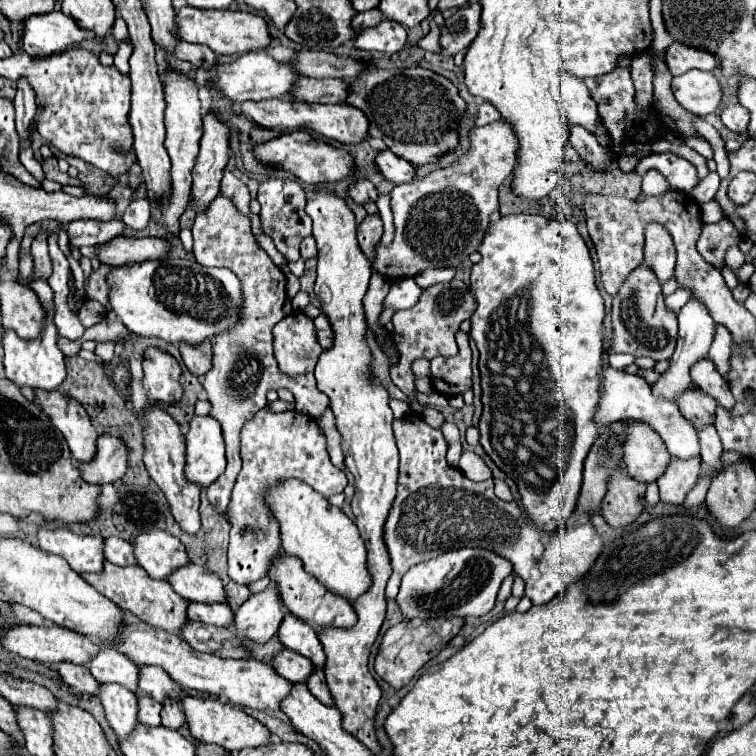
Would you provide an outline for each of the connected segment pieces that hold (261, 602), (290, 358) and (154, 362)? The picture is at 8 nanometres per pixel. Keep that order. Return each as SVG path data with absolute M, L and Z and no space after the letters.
M271 583L265 591L253 593L237 611L235 611L235 629L247 639L265 643L279 631L279 621L283 621L283 601L279 601L279 591Z
M293 311L281 319L281 323L273 327L273 337L279 371L295 377L315 369L323 347L317 341L313 319L303 311Z
M147 349L145 357L143 357L143 389L145 395L157 403L177 403L183 395L179 377L181 377L181 367L177 363L175 357L171 357L169 353L163 353L159 349Z

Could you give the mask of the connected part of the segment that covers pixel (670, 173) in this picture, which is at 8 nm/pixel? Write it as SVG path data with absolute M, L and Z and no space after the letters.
M661 153L661 155L649 155L643 157L635 169L637 175L645 175L649 169L657 169L675 191L687 191L693 193L693 189L699 183L697 169L693 163L689 163L683 157L677 157L675 153Z

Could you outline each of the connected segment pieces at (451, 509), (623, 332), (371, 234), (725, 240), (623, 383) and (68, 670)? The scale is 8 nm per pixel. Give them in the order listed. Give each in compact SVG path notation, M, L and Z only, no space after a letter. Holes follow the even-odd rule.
M409 413L393 423L399 449L397 497L385 523L385 547L393 573L387 581L387 599L399 593L401 577L417 563L463 547L495 551L513 563L515 573L525 581L525 595L533 605L549 603L561 589L563 579L543 559L543 531L537 529L515 501L501 501L493 493L493 481L471 481L459 469L449 467L447 444L441 431L429 427L421 415Z
M641 263L623 281L619 293L613 297L613 343L609 353L631 353L635 357L651 357L655 361L669 359L677 341L677 315L667 309L661 293L661 283L655 273Z
M367 215L363 219L363 223L359 225L359 229L357 229L359 245L367 253L371 263L375 261L375 249L377 249L377 243L381 239L381 233L383 233L383 223L377 215Z
M721 219L713 225L705 225L703 233L697 241L697 251L701 253L701 257L715 265L717 269L723 269L723 259L725 259L725 249L729 245L737 245L741 241L739 231L735 231L735 227L731 227L729 219Z
M611 367L603 371L603 397L595 415L595 421L599 425L607 423L607 421L623 421L623 419L635 419L635 421L645 421L649 423L665 441L669 453L673 457L681 457L681 459L689 459L699 455L699 439L695 433L695 427L691 427L691 421L683 417L683 413L677 409L677 403L671 403L667 399L659 399L657 395L653 395L651 385L641 377L641 375L629 375L625 371L615 371L615 379L613 379L613 391L611 391ZM617 403L619 415L611 415L611 407Z
M59 663L57 665L59 675L63 677L63 681L67 685L71 685L73 689L77 689L79 693L89 693L89 695L97 695L101 683L91 675L91 671L87 671L85 665L73 665L73 663Z

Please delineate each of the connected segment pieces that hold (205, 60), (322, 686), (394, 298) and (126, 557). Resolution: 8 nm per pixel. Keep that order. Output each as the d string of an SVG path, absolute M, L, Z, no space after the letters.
M179 43L175 49L175 57L183 59L183 61L191 61L195 67L213 67L217 63L217 55L205 47L205 45L197 45L197 43Z
M315 667L313 675L311 675L309 681L307 681L307 687L309 687L309 691L311 691L321 703L331 705L331 707L335 705L335 701L331 699L331 691L329 691L329 687L327 687L327 681L325 681L325 673L323 673L323 669Z
M403 279L399 285L391 287L385 299L385 307L409 309L419 301L419 295L421 295L421 287L413 279Z
M119 537L105 539L105 559L113 565L119 565L119 567L135 565L135 553L133 553L131 543L127 543Z

